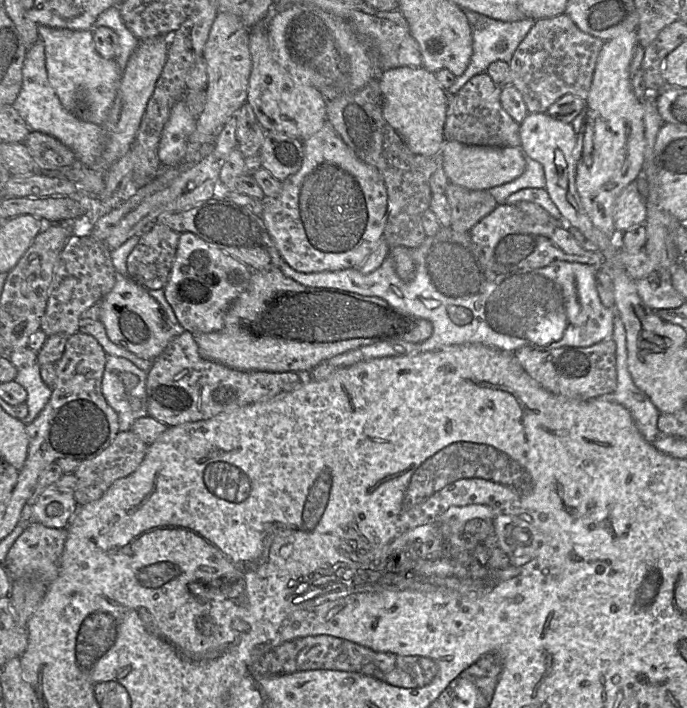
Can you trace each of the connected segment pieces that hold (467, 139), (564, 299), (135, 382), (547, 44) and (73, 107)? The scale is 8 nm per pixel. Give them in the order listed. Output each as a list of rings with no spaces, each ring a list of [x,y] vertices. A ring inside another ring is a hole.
[[[485,72],[472,77],[448,105],[445,140],[476,146],[520,147],[520,124],[503,109],[500,102],[501,88]]]
[[[441,227],[437,234],[426,237],[419,247],[411,249],[411,255],[416,266],[416,273],[409,282],[403,281],[397,275],[393,259],[389,255],[376,270],[369,274],[362,274],[357,268],[303,273],[293,269],[284,260],[282,261],[279,268],[283,275],[304,286],[331,289],[359,296],[379,297],[400,312],[426,319],[433,325],[431,337],[423,342],[380,341],[339,354],[323,362],[343,368],[364,360],[415,355],[452,345],[482,344],[501,351],[514,352],[527,346],[537,350],[549,350],[561,346],[588,347],[600,341],[612,339],[615,308],[607,308],[602,304],[596,288],[598,268],[593,265],[554,261],[539,269],[498,274],[490,267],[480,248],[472,241],[470,232],[459,233],[451,227]]]
[[[106,353],[101,389],[104,398],[118,415],[119,431],[130,430],[136,419],[148,415],[146,380],[147,372],[137,368],[131,361]],[[137,399],[140,401],[139,409],[133,408],[133,402]]]
[[[567,14],[536,20],[513,54],[509,67],[510,85],[520,92],[529,113],[546,112],[550,105],[565,94],[586,100],[593,71],[604,43],[602,39],[581,31]]]
[[[38,25],[38,34],[45,46],[48,80],[62,106],[83,121],[103,124],[123,76],[116,61],[98,54],[90,29],[70,30]]]

